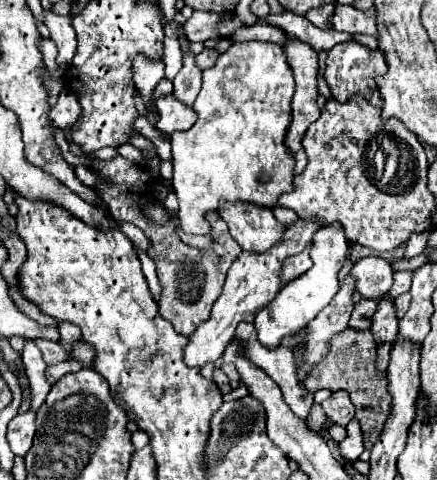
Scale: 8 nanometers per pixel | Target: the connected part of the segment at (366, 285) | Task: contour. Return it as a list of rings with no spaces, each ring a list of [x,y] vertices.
[[[365,256],[351,268],[355,286],[363,298],[375,298],[385,294],[393,284],[393,268],[387,260],[377,256]]]

